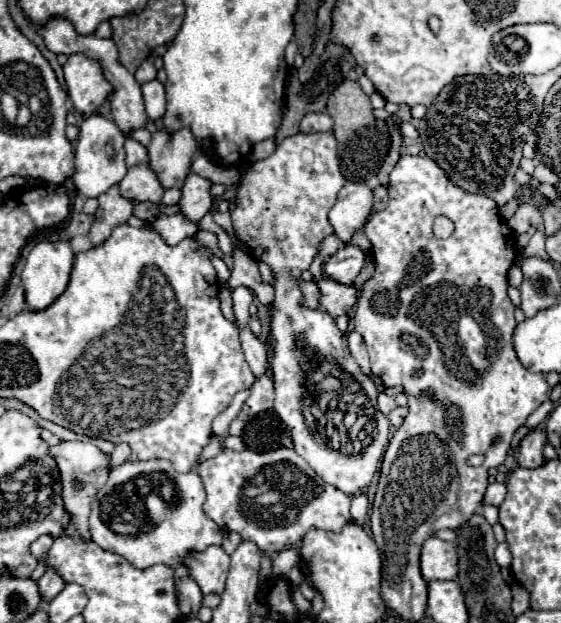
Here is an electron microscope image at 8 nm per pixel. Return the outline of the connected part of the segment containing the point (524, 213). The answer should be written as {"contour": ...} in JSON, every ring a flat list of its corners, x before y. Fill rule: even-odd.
{"contour":[[522,202,520,208,518,208,518,212,508,220,508,226,510,226,514,232,518,232,518,234,530,230,532,226,538,228,540,224,542,224,542,214,540,214,540,210,538,210,536,206,528,204,528,202]]}

